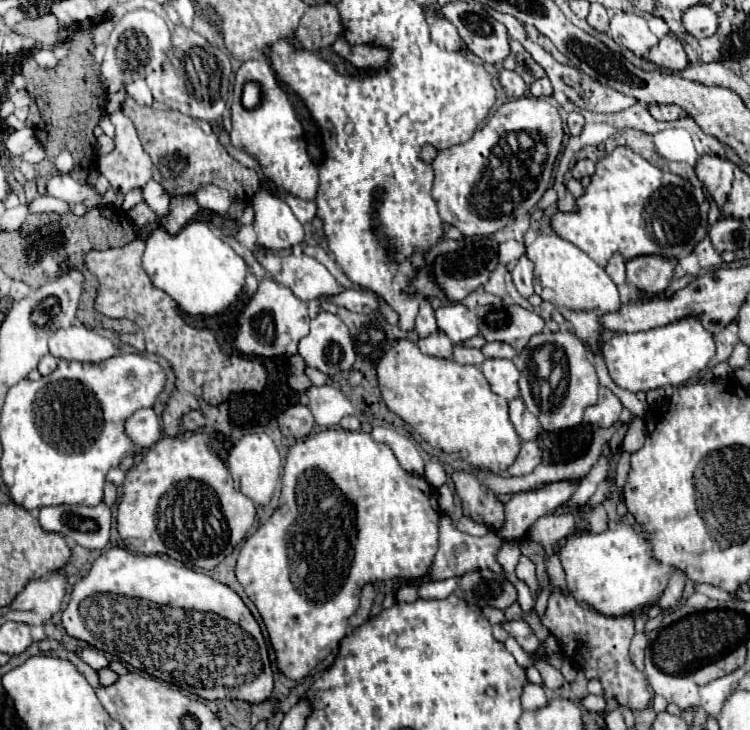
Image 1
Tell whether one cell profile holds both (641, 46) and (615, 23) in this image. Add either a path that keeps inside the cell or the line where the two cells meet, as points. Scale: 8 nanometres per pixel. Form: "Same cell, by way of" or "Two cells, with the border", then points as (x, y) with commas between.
Same cell, by way of (629, 33)

